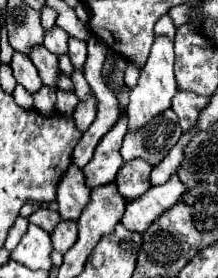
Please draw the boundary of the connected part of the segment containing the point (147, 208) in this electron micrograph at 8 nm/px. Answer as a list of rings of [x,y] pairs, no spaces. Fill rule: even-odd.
[[[174,174],[166,184],[150,188],[146,196],[126,204],[122,224],[134,232],[146,232],[146,228],[168,208],[172,208],[178,198],[186,192],[186,184]]]

